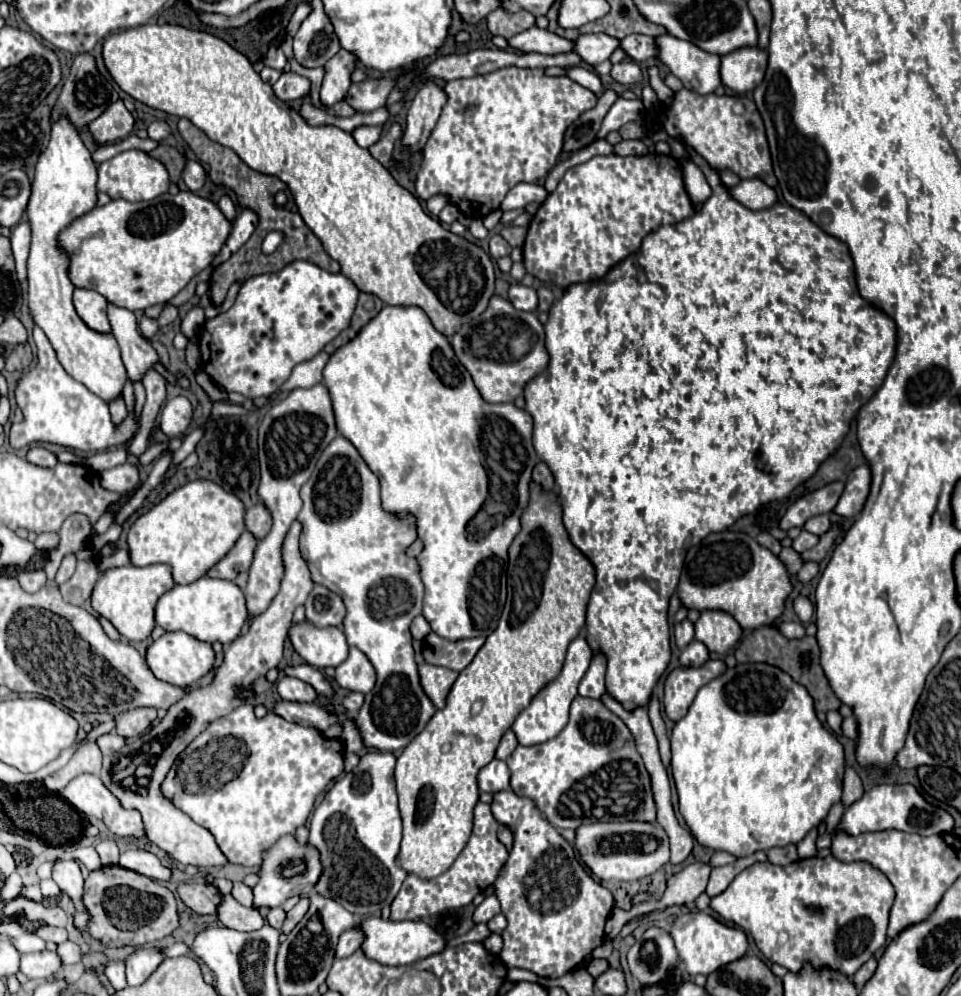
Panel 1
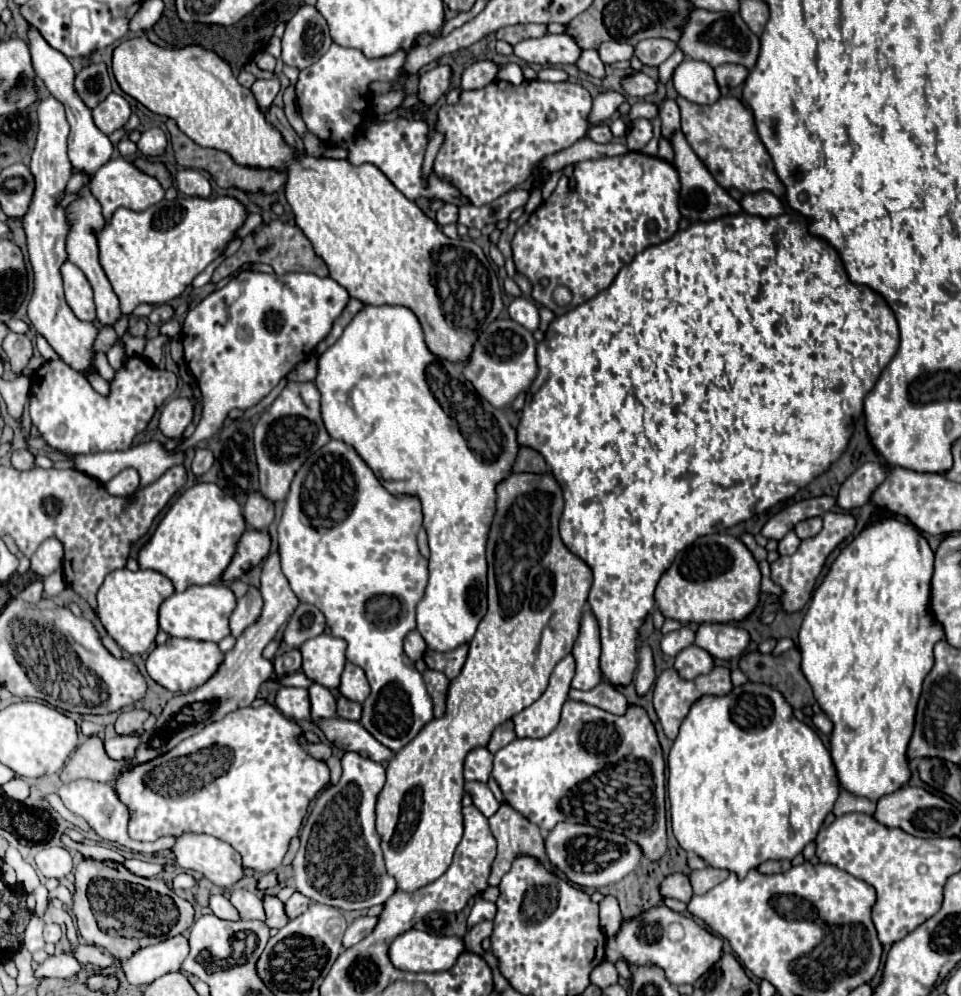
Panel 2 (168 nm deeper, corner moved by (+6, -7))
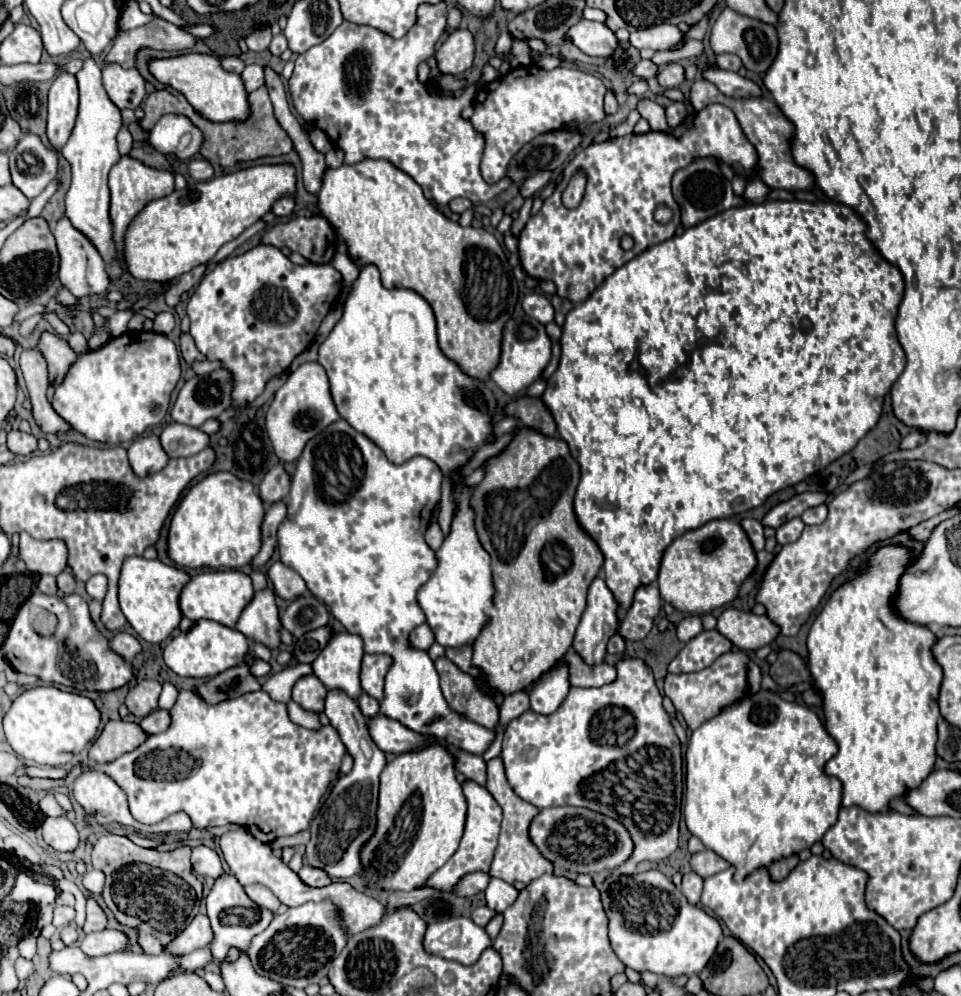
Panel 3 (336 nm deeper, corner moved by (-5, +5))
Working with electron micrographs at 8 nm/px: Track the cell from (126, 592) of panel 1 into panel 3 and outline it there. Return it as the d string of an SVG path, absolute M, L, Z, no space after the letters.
M130 556L128 560L124 560L122 574L120 574L120 588L118 588L120 608L128 618L130 626L146 642L160 644L178 628L182 620L178 600L180 600L182 588L188 582L190 582L190 576L186 570L164 564L160 560L146 560L142 556Z

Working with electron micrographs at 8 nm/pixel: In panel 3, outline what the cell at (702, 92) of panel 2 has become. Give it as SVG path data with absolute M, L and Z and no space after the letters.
M708 68L704 72L704 78L710 80L712 84L718 86L718 90L724 96L730 98L752 98L752 96L762 96L762 90L756 82L736 74L736 72L724 72L720 68Z

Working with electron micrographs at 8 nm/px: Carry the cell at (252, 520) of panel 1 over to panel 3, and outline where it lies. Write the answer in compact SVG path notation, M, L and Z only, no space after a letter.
M276 464L260 482L260 498L266 504L280 502L290 492L290 474L284 470L282 464Z

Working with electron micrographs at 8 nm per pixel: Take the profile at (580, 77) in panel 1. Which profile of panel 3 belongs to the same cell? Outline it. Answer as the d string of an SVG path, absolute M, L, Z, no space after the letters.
M534 56L532 58L532 62L536 64L536 66L540 66L540 68L544 68L544 70L552 70L552 68L556 68L556 66L560 66L560 60L558 58L554 58L554 56Z

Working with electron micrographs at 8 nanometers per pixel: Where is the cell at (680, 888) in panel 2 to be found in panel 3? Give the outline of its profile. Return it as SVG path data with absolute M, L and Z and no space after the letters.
M688 872L682 878L682 894L690 904L698 904L702 896L702 878L696 876L696 872Z

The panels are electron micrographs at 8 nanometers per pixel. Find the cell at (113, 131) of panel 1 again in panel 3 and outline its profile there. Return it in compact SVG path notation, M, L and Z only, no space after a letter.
M104 64L102 68L102 84L108 98L120 108L138 108L146 98L144 78L136 68L122 68L120 64Z

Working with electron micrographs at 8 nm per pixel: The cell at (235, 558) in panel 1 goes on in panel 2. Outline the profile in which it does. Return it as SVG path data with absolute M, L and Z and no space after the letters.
M245 530L237 542L235 556L221 574L221 582L231 582L243 576L251 566L259 564L269 554L269 534L257 530Z

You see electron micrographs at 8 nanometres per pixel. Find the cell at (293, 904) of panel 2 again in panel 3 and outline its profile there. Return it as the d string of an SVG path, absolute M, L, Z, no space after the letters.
M304 864L304 866L300 868L298 876L300 876L308 886L316 886L316 888L332 882L330 876L328 876L322 868L314 868L314 866L308 866L308 864Z

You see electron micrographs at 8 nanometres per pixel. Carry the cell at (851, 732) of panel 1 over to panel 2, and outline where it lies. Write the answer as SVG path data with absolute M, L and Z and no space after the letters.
M817 712L813 716L813 724L823 732L823 734L831 734L833 732L833 722L823 714L823 712Z

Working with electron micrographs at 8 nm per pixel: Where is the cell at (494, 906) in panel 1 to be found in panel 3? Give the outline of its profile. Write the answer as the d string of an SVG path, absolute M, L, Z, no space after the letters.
M492 878L488 888L486 888L486 902L488 902L488 908L496 910L496 912L504 912L514 900L518 898L518 890L500 880L500 878Z

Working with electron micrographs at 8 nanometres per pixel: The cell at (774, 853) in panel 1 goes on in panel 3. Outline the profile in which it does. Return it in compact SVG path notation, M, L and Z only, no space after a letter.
M790 856L790 858L784 858L784 860L778 860L774 862L772 866L768 866L768 872L770 872L770 878L772 880L784 880L798 864L798 856Z

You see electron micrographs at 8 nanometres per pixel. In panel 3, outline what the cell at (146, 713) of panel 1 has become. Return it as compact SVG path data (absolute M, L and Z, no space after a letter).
M142 680L126 694L126 706L136 718L144 718L158 708L158 696L162 686L156 680Z

